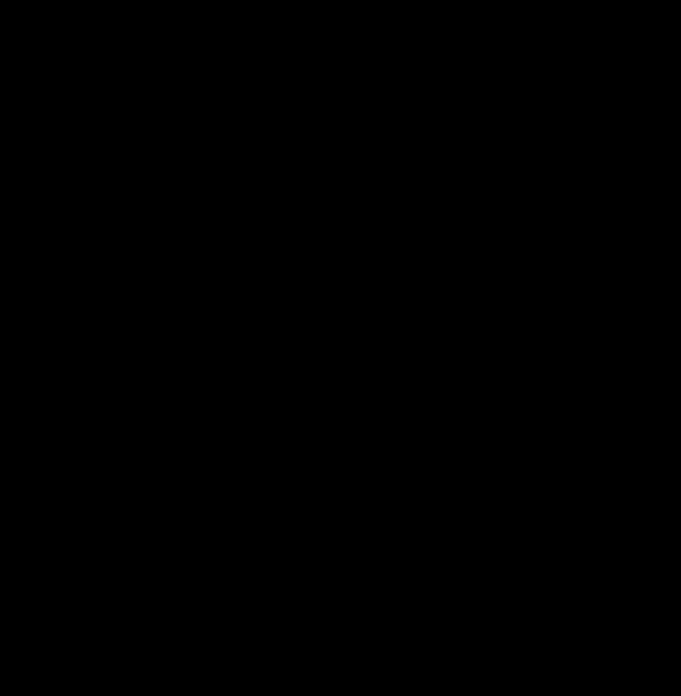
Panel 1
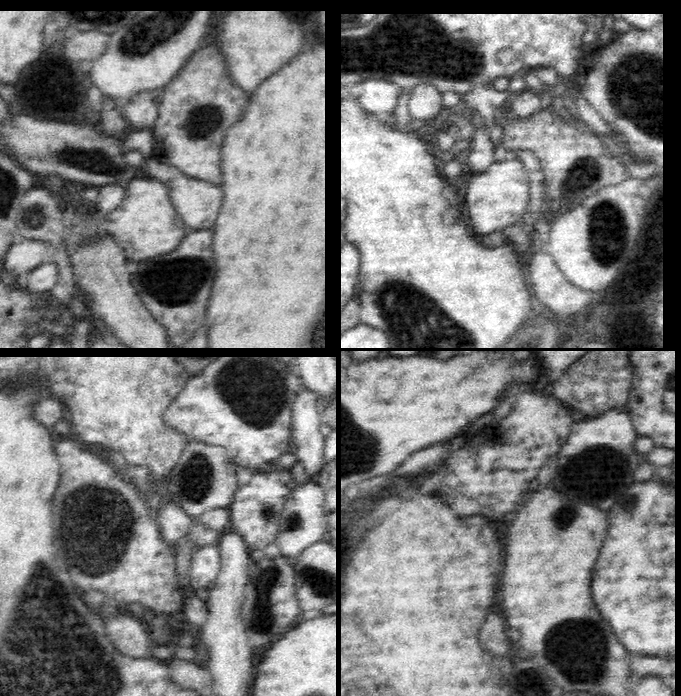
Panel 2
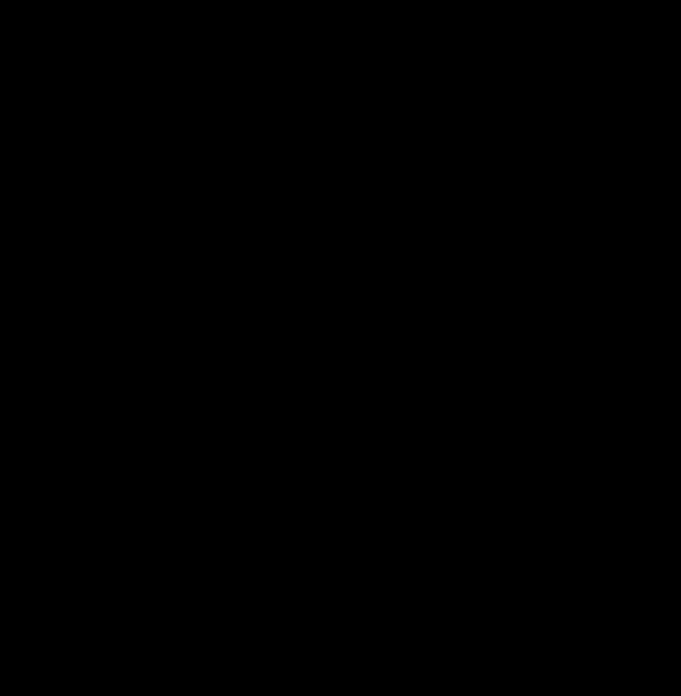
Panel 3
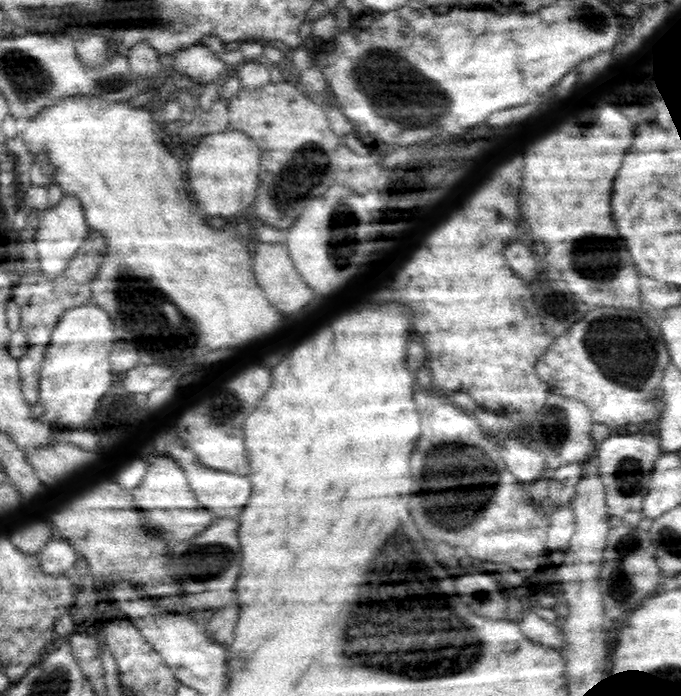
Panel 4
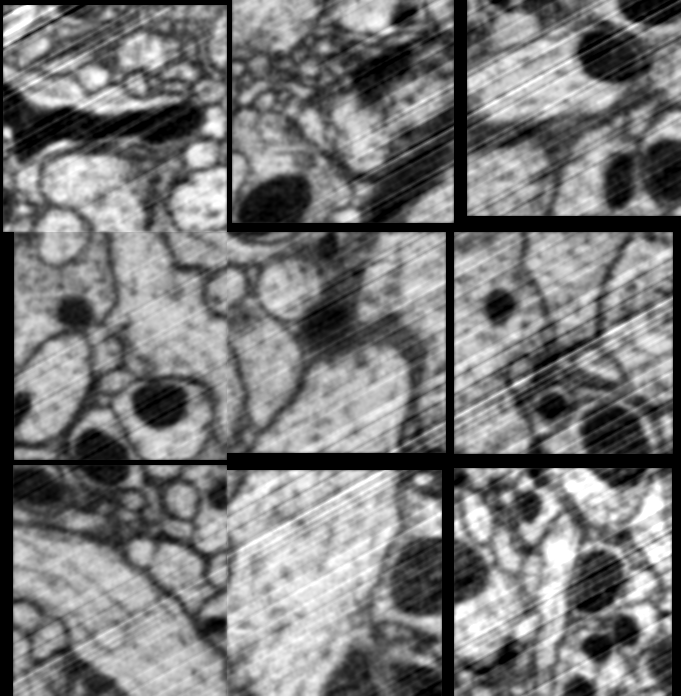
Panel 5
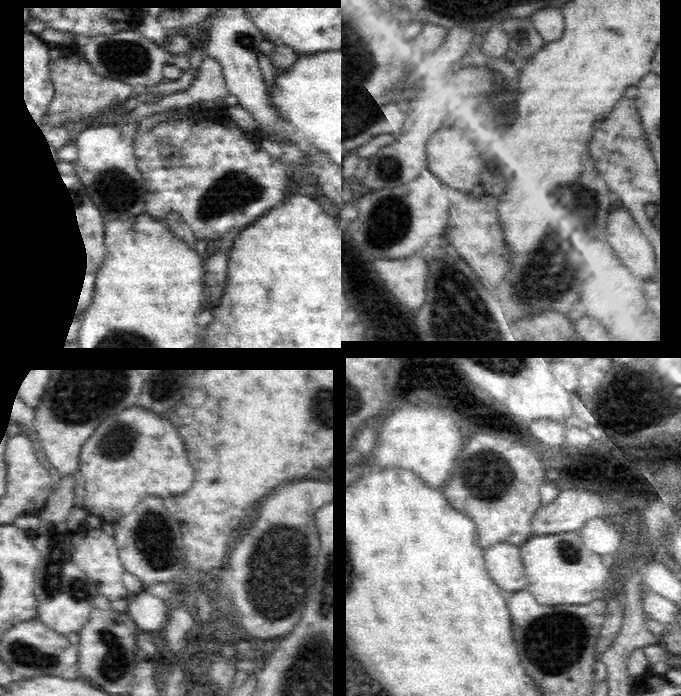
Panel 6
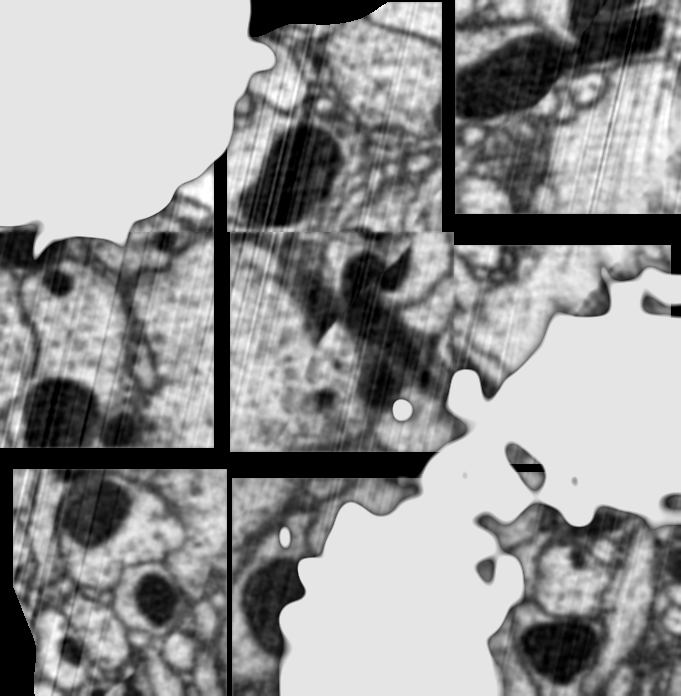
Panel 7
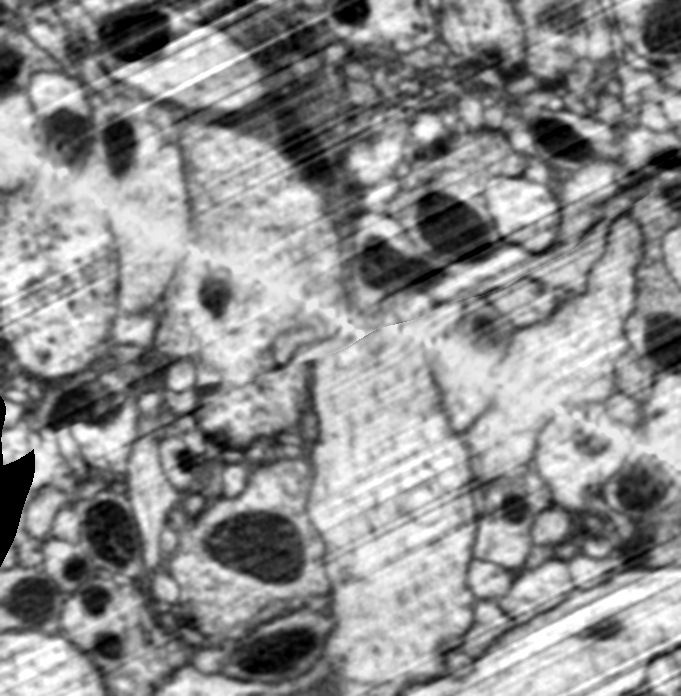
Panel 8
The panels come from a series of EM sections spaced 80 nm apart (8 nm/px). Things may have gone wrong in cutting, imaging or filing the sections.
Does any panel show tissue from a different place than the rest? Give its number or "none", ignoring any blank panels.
none

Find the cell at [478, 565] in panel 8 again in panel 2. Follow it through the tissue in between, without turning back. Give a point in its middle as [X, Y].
[197, 203]

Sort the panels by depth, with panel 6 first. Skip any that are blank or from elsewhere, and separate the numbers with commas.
6, 7, 2, 4, 5, 8

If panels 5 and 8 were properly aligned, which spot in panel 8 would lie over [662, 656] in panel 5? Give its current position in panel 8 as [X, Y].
[31, 595]

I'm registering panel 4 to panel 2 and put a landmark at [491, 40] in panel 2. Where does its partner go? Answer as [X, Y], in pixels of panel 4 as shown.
[216, 6]

